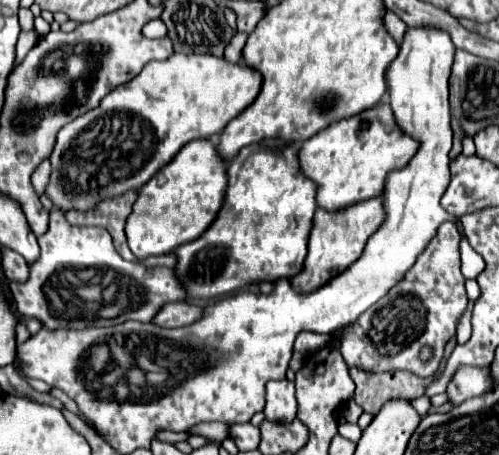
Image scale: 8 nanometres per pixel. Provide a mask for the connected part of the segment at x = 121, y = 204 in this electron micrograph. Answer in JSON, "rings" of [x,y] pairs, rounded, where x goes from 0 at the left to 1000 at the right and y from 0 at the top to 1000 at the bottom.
{"rings":[[[275,420],[271,424],[246,424],[246,433],[226,433],[222,442],[198,442],[190,459],[178,459],[174,468],[130,468],[134,486],[142,495],[194,495],[206,499],[222,512],[226,534],[234,538],[234,556],[255,569],[255,574],[275,574],[255,543],[255,521],[251,521],[251,486],[263,473],[263,455],[275,442]]]}

